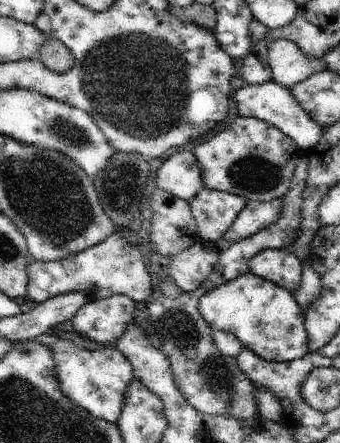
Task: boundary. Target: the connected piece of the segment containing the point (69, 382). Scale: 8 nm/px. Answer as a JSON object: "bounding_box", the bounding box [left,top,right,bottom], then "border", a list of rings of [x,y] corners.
{"bounding_box":[49,340,134,423],"border":[[[59,340],[49,346],[52,352],[55,376],[59,381],[59,390],[76,406],[80,406],[96,419],[116,423],[120,417],[126,388],[134,379],[130,360],[115,348],[85,350],[70,340]]]}

